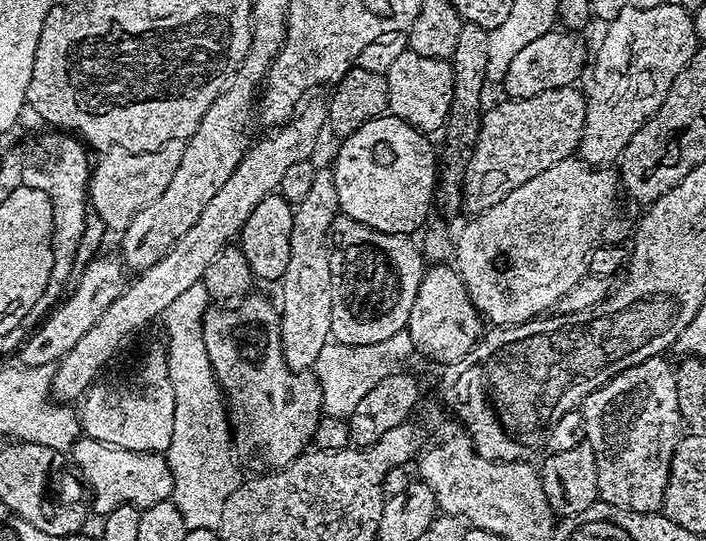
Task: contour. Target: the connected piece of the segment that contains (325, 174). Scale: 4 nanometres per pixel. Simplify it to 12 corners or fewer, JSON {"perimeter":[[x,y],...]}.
{"perimeter":[[331,169],[295,205],[278,282],[284,361],[329,343]]}

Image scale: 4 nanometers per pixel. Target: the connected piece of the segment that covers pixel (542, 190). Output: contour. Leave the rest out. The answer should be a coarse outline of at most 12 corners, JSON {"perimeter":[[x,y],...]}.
{"perimeter":[[569,158],[455,237],[481,317],[555,309],[628,224],[611,167]]}

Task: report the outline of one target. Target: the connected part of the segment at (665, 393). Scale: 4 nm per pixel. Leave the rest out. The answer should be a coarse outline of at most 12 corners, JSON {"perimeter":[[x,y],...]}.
{"perimeter":[[651,356],[591,392],[599,499],[663,509],[682,439],[676,370]]}

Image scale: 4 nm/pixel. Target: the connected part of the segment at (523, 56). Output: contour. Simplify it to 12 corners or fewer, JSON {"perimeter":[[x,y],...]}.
{"perimeter":[[568,30],[534,38],[510,61],[509,100],[575,85],[590,56]]}

